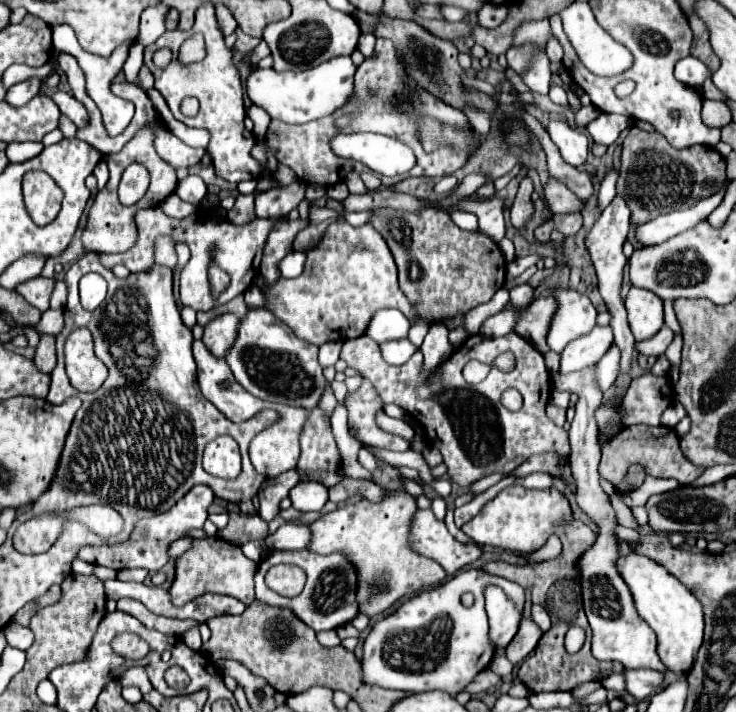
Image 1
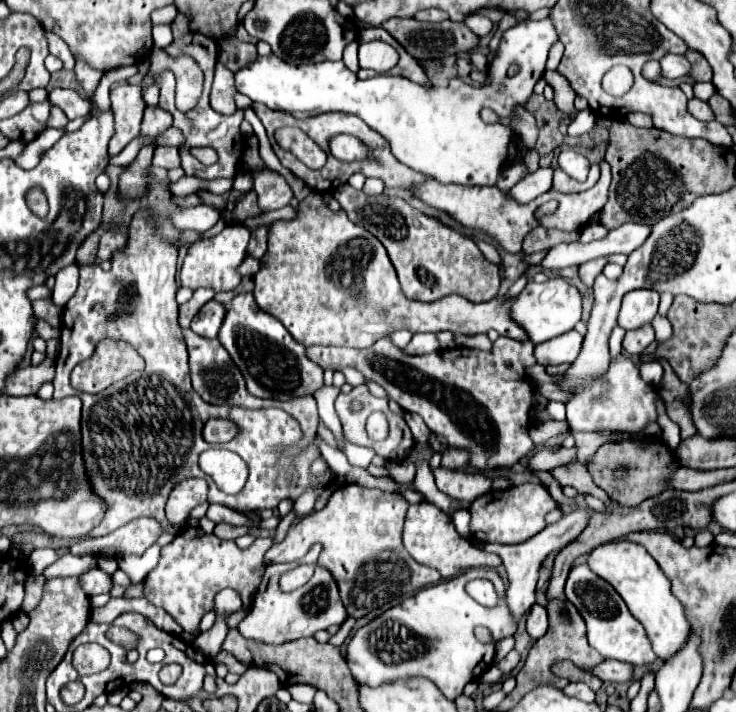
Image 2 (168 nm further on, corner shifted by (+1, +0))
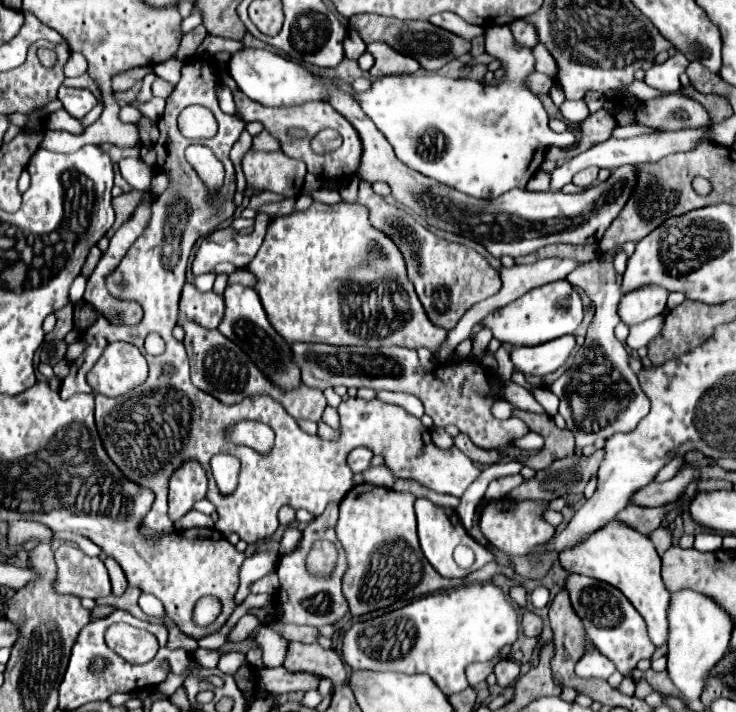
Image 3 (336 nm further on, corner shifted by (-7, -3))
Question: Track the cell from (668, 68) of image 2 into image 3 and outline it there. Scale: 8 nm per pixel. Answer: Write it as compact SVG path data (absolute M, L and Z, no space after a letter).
M682 53L668 57L664 63L654 65L646 71L646 83L660 91L678 91L680 89L680 75L688 67L688 59Z

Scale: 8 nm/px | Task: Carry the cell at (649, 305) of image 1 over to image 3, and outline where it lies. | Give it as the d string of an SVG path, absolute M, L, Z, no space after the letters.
M646 285L622 297L618 305L618 315L628 327L638 325L646 319L662 315L666 309L666 297L666 289L660 289L658 285Z

